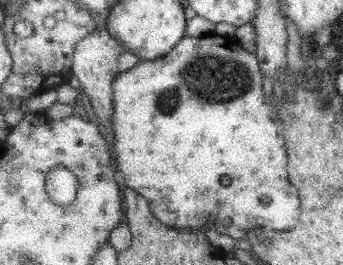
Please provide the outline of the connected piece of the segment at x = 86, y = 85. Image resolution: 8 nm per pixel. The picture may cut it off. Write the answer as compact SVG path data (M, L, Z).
M106 28L95 31L76 46L74 76L81 83L81 91L90 96L96 117L95 122L111 125L114 129L112 123L115 121L114 85L116 78L121 73L134 69L141 60L139 55L128 51Z

